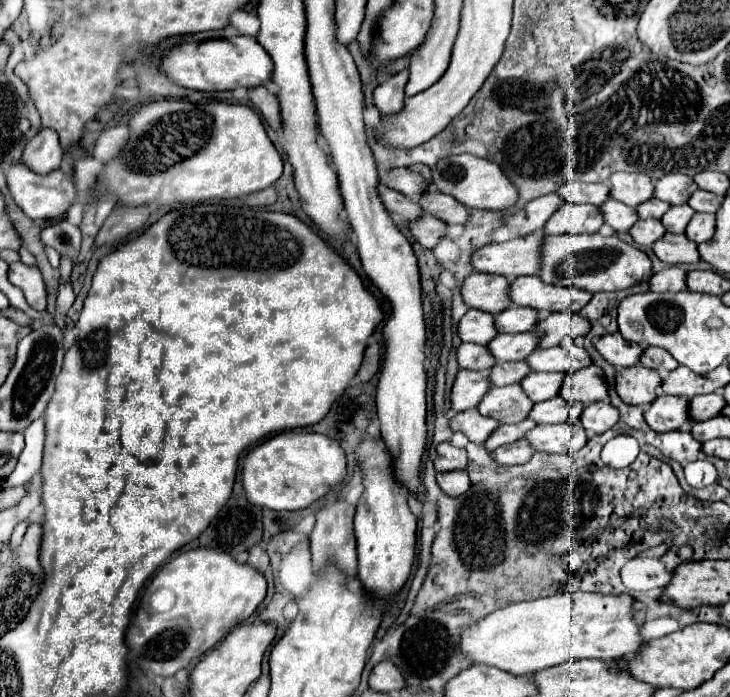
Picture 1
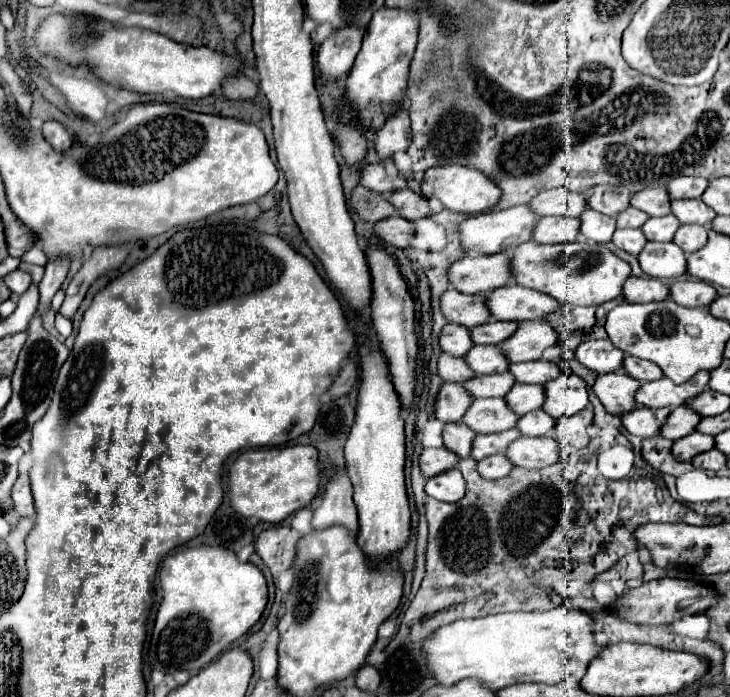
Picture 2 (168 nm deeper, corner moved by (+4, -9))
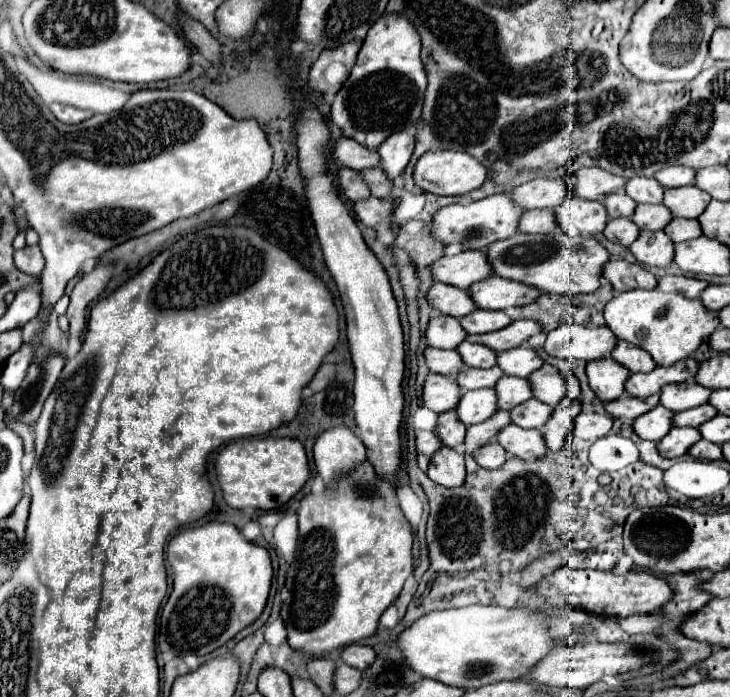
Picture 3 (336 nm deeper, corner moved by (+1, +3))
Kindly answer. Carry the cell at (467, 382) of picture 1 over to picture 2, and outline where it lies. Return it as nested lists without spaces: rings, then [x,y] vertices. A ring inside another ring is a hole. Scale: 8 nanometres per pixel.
[[[444,382],[442,392],[436,400],[436,418],[442,422],[460,422],[466,410],[472,404],[472,394],[464,388],[464,384]]]

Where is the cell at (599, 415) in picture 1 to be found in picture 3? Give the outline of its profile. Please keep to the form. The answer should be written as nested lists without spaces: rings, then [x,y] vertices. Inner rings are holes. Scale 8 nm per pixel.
[[[561,400],[561,404],[553,410],[551,418],[543,426],[543,438],[549,450],[557,452],[567,440],[567,434],[571,432],[577,414],[581,412],[581,402],[579,400]]]

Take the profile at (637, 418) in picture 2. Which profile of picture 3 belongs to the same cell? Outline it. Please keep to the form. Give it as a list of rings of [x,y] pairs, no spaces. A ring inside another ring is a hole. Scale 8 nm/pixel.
[[[621,394],[619,400],[611,400],[611,402],[605,402],[605,412],[613,418],[637,418],[641,416],[643,412],[649,412],[651,408],[655,408],[659,404],[657,400],[659,396],[649,396],[645,400],[637,400],[637,398],[631,398],[627,394]]]

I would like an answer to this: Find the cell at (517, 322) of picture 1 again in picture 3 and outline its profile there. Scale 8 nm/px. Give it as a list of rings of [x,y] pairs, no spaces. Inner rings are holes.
[[[475,310],[463,316],[459,324],[467,334],[485,334],[505,328],[507,324],[511,324],[511,318],[501,310]]]

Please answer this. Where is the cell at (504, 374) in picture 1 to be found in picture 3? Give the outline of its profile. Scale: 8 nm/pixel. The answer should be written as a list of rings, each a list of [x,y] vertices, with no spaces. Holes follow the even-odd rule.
[[[493,366],[487,370],[463,368],[455,376],[455,380],[457,380],[461,392],[469,392],[469,390],[479,390],[479,388],[493,388],[501,376],[503,376],[503,372],[499,366]]]

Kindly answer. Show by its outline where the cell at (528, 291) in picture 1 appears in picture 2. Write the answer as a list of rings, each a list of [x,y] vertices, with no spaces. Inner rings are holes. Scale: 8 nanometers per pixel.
[[[508,284],[492,290],[486,296],[486,304],[496,320],[540,320],[560,308],[558,300],[552,296],[544,296],[542,292],[520,288],[518,284]]]

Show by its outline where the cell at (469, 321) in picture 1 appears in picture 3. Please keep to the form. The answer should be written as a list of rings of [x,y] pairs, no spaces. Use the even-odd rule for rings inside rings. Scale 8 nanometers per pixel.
[[[433,316],[425,332],[427,344],[433,348],[457,348],[465,336],[459,320],[451,316]]]

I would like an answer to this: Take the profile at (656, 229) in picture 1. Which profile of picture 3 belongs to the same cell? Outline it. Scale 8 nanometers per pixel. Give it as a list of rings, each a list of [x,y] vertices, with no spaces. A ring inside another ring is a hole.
[[[615,218],[615,220],[609,220],[607,222],[603,234],[611,242],[629,246],[639,236],[639,228],[635,228],[635,224],[633,224],[631,218]]]

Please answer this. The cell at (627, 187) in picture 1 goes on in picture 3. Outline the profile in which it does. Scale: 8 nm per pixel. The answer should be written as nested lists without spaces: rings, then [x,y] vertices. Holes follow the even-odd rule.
[[[579,168],[573,174],[565,176],[565,182],[571,192],[575,192],[579,198],[585,200],[597,200],[591,196],[607,196],[611,192],[617,192],[623,188],[625,178],[615,176],[603,168]]]

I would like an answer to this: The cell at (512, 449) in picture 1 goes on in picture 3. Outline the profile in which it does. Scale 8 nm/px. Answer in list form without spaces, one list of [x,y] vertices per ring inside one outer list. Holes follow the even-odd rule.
[[[491,442],[491,444],[485,444],[481,446],[479,450],[473,452],[473,458],[475,462],[481,464],[481,468],[489,468],[489,470],[495,470],[495,468],[501,468],[507,460],[507,452],[503,450],[501,444],[497,442]]]

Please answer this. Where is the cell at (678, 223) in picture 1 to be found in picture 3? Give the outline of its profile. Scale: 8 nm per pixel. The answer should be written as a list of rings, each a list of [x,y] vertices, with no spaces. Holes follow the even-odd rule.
[[[637,204],[631,220],[639,230],[663,230],[663,224],[669,224],[671,212],[663,204]]]

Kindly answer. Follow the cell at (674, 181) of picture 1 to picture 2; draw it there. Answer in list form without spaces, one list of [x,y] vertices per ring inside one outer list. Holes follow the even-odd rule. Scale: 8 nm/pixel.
[[[658,186],[658,188],[646,188],[638,194],[632,196],[632,206],[640,208],[644,212],[648,212],[650,216],[666,216],[672,212],[670,208],[670,196],[666,186]]]

